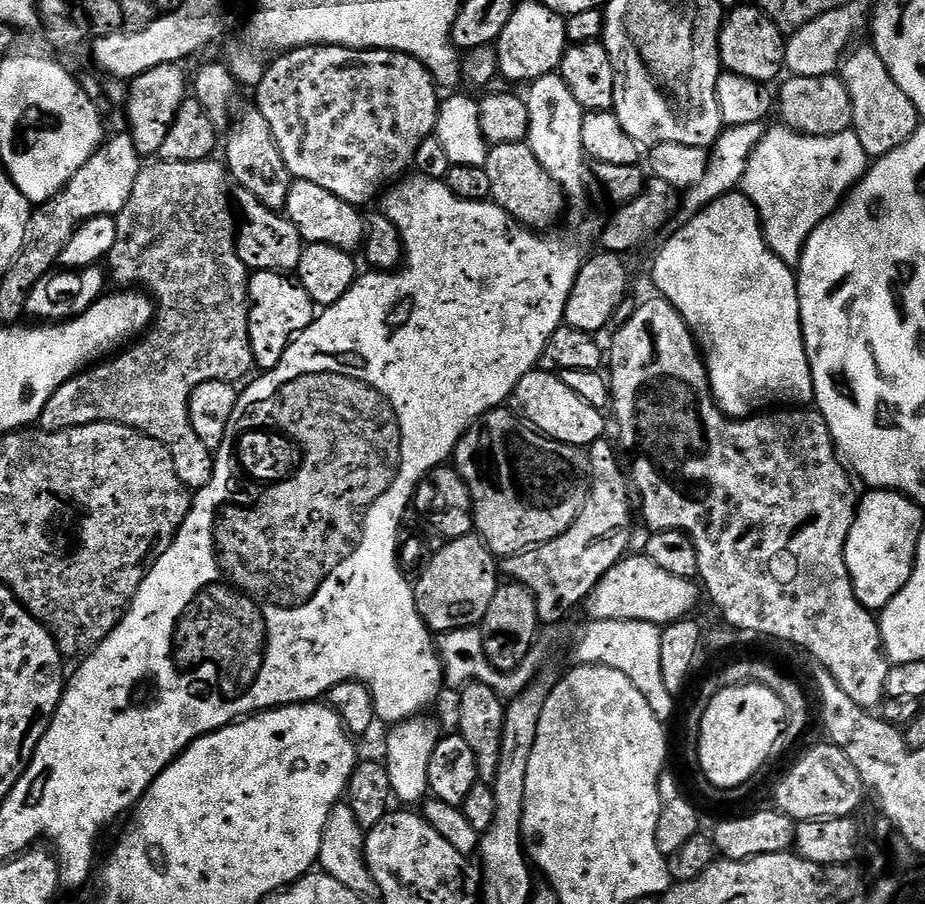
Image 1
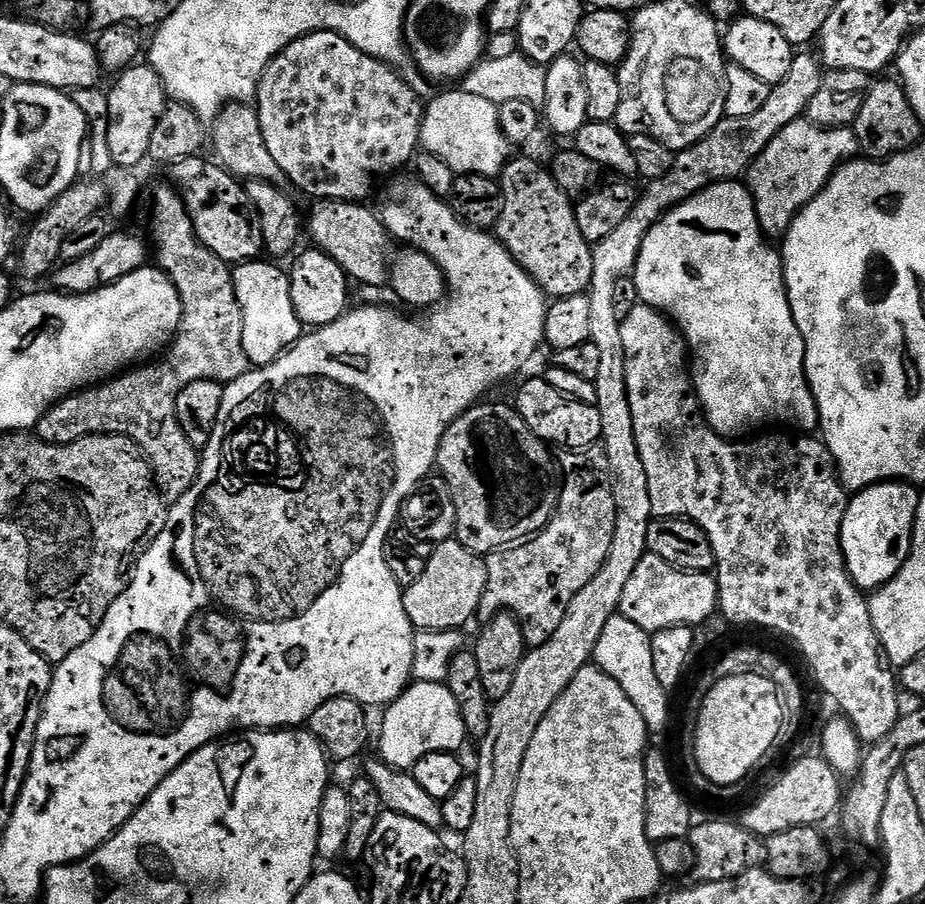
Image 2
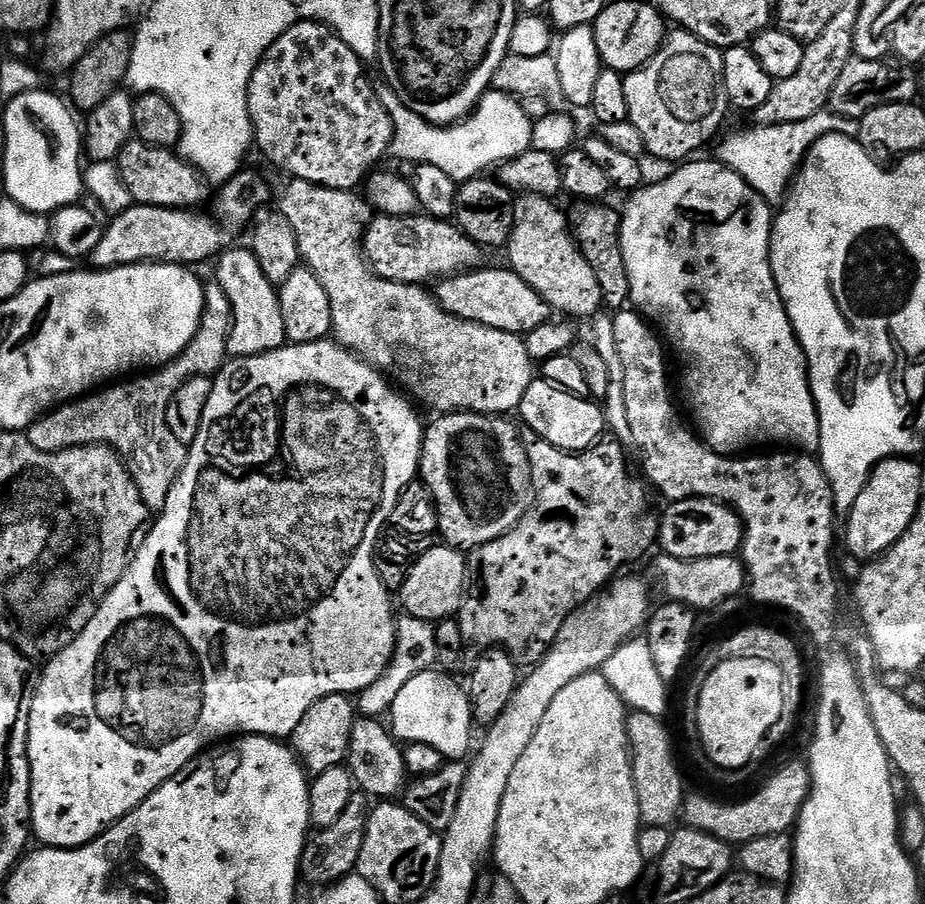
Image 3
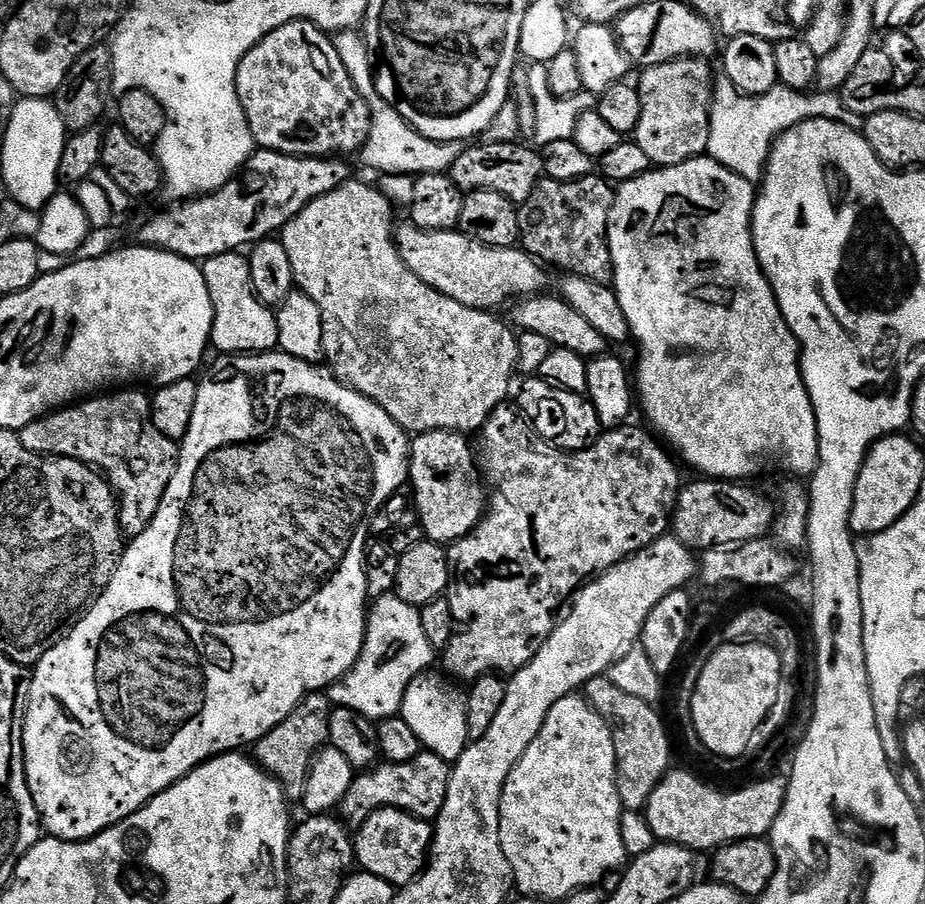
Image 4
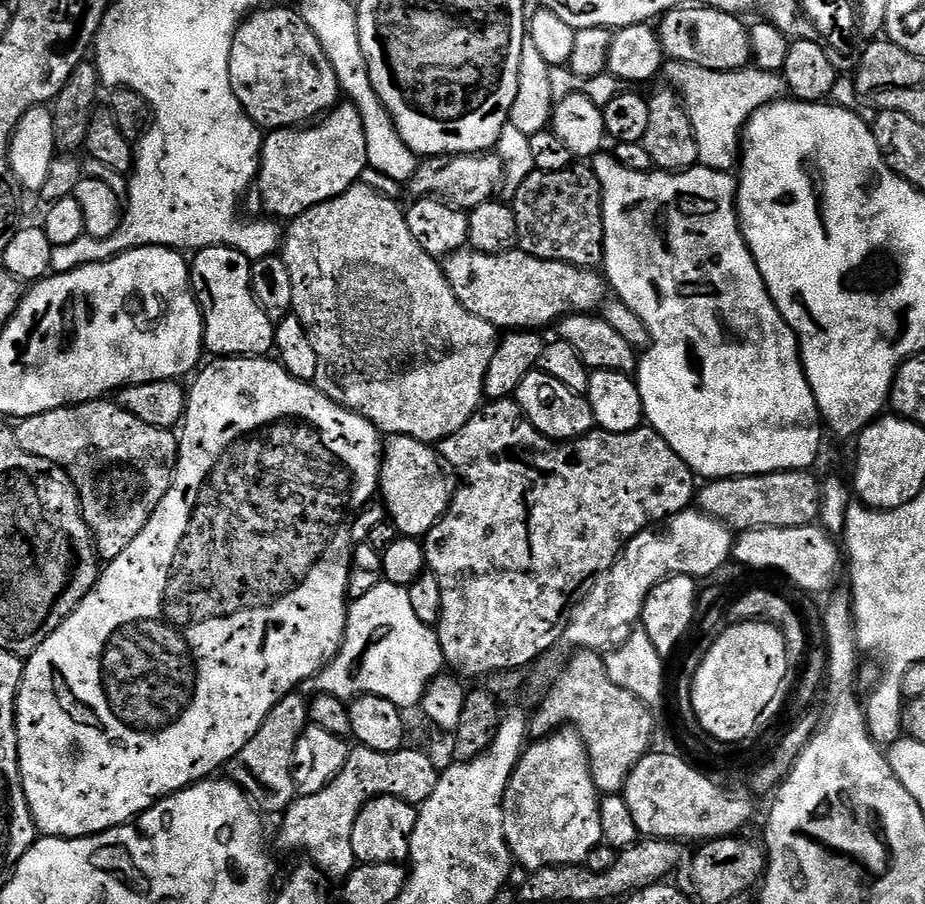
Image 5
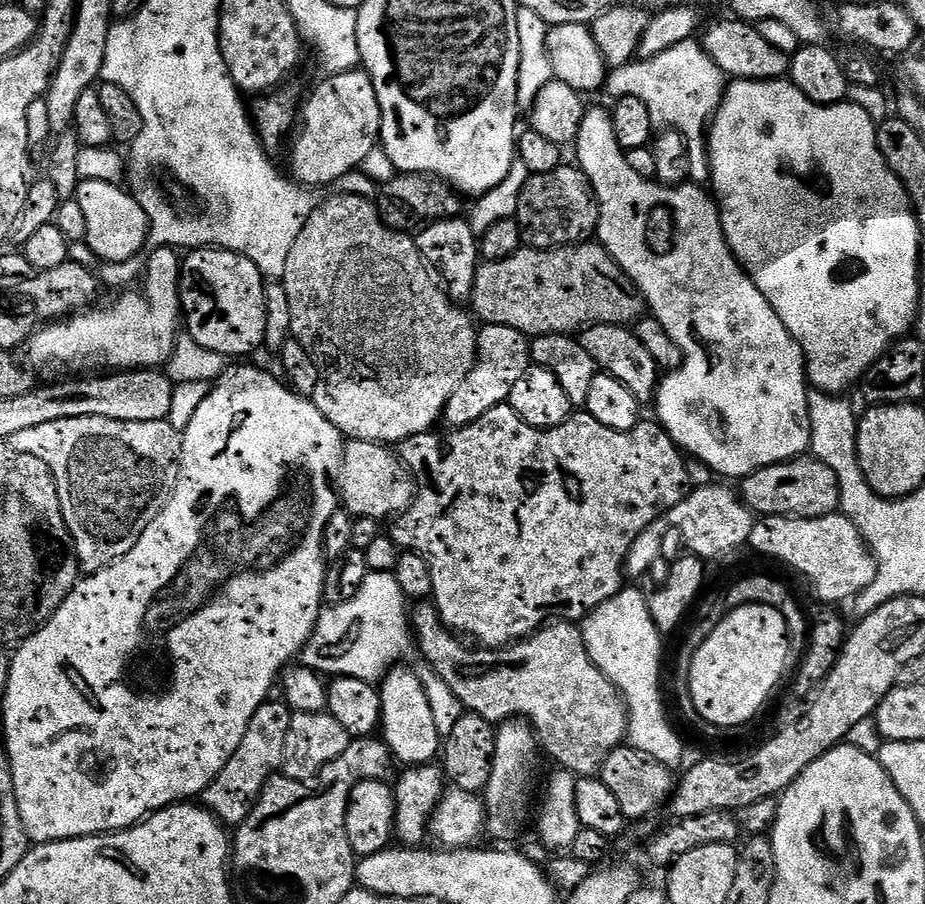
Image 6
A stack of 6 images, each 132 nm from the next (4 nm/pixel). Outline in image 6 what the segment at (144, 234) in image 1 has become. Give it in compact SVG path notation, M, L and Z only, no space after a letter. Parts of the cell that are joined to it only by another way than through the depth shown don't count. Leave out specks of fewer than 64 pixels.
M62 418L59 422L46 422L43 426L21 430L12 436L10 443L14 450L18 450L18 454L34 454L34 458L42 458L42 462L50 466L50 474L54 474L54 482L58 490L58 502L62 506L62 518L70 530L70 538L76 551L76 560L80 564L80 571L84 574L91 574L109 568L111 564L118 562L126 554L130 554L138 538L146 534L146 526L150 526L150 522L154 522L154 518L158 518L162 509L171 502L180 477L180 459L184 438L182 432L175 429L167 419L158 422L114 422L114 418Z

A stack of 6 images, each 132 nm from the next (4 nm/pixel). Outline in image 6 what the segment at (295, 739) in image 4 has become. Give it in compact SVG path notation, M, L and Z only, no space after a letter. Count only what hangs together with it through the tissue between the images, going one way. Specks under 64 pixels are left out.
M269 699L256 711L254 718L250 718L250 726L246 726L246 738L242 738L228 765L202 793L203 807L225 826L239 826L251 814L266 782L283 769L286 738L290 734L294 713L287 704L276 700Z

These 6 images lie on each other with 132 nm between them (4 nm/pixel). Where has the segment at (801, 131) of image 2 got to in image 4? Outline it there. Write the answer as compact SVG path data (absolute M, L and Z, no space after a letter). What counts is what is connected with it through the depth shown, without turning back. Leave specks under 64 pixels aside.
M727 78L715 81L711 110L707 155L734 174L753 182L763 181L772 145L786 130L807 120L837 120L839 124L863 133L865 122L865 117L854 114L854 110L850 110L834 92L812 90L804 93L777 86L761 96L747 96Z

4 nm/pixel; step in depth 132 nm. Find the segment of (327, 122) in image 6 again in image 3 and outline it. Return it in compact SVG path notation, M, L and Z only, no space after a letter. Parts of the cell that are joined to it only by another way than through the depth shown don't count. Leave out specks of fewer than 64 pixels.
M241 170L234 179L227 181L224 188L211 201L212 216L203 216L203 211L186 208L163 208L133 203L125 212L113 215L107 221L98 246L94 246L90 257L91 267L121 268L127 264L182 264L196 266L203 260L211 261L219 257L233 243L232 240L244 227L256 219L257 212L265 207L268 199L273 199L274 192L256 172Z

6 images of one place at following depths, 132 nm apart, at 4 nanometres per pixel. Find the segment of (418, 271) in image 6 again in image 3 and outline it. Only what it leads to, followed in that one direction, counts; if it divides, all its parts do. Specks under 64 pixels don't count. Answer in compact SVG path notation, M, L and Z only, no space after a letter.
M289 179L287 183L281 186L280 192L278 188L278 200L280 196L278 211L290 222L290 226L294 226L294 238L298 238L298 250L300 251L300 259L303 267L309 268L316 275L318 282L322 282L322 286L326 289L326 295L330 298L332 336L334 337L335 343L342 345L346 350L355 352L361 360L368 361L373 368L377 368L379 372L383 372L389 381L399 385L417 405L425 404L426 407L433 408L433 413L480 412L483 416L504 416L505 414L515 413L519 409L522 398L534 379L534 373L532 373L534 361L530 358L530 354L526 350L526 346L521 337L510 334L509 332L503 332L502 330L494 330L490 326L482 326L479 322L470 322L469 320L458 318L454 314L442 310L442 306L436 301L435 295L427 287L419 284L390 282L386 278L377 276L375 272L371 271L362 251L362 233L370 219L368 201L364 199L363 195L357 194L355 191L343 192L342 190L330 190L317 184L311 184L305 180Z

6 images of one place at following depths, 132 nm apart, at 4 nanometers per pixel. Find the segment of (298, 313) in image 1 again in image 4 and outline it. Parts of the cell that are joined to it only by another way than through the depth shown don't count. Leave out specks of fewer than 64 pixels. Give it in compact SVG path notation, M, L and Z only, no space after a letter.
M240 252L218 254L214 258L203 261L202 267L206 278L206 290L210 290L210 302L212 303L211 347L217 348L217 353L220 354L255 354L273 351L278 345L276 313L273 309L266 307L256 297L256 291L252 289L247 255Z

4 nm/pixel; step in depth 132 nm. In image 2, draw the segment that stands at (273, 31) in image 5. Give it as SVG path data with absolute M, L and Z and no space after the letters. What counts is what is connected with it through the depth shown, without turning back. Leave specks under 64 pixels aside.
M307 32L302 38L290 42L290 46L286 46L270 61L262 74L259 86L256 87L254 107L258 114L258 122L262 126L262 138L266 138L266 150L270 150L274 162L278 162L278 166L282 166L291 187L301 188L308 196L317 196L315 199L320 202L325 200L364 202L371 194L372 187L383 176L391 177L396 174L391 174L391 172L398 171L403 164L411 165L413 163L414 157L421 147L420 127L424 121L425 105L422 100L420 104L415 90L396 72L399 71L393 65L384 64L378 58L365 56L364 53L359 52L346 37L341 36L338 32Z

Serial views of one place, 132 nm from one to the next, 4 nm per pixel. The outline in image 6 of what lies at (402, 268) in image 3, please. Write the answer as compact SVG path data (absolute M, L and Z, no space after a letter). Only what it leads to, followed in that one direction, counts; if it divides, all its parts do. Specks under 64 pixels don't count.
M599 242L571 244L569 248L524 246L510 258L481 263L476 269L470 308L477 317L481 316L484 324L514 326L514 330L529 338L576 334L593 324L632 326L646 312L644 297L637 290L636 283L620 269L618 262L614 262L612 255Z

